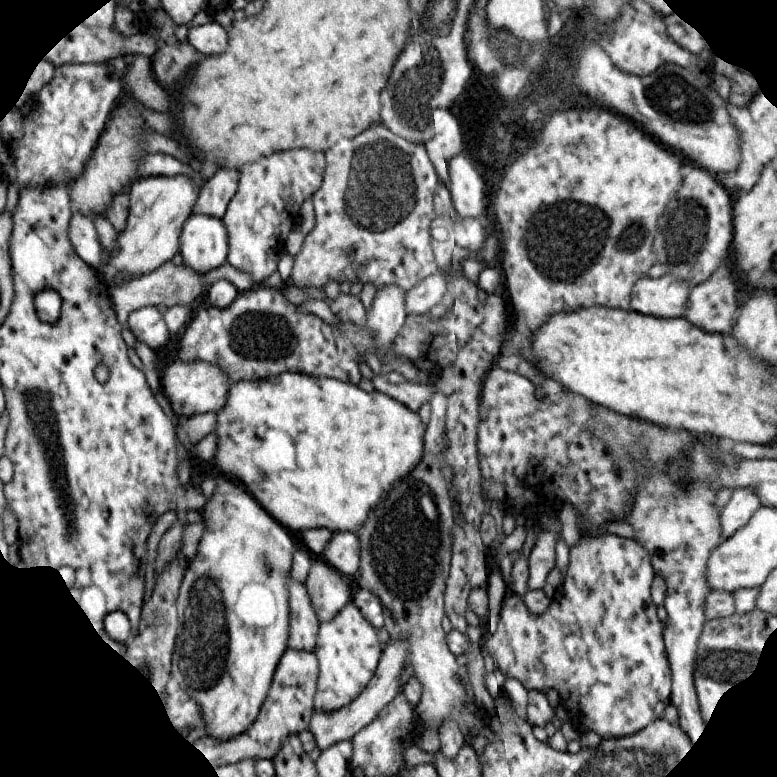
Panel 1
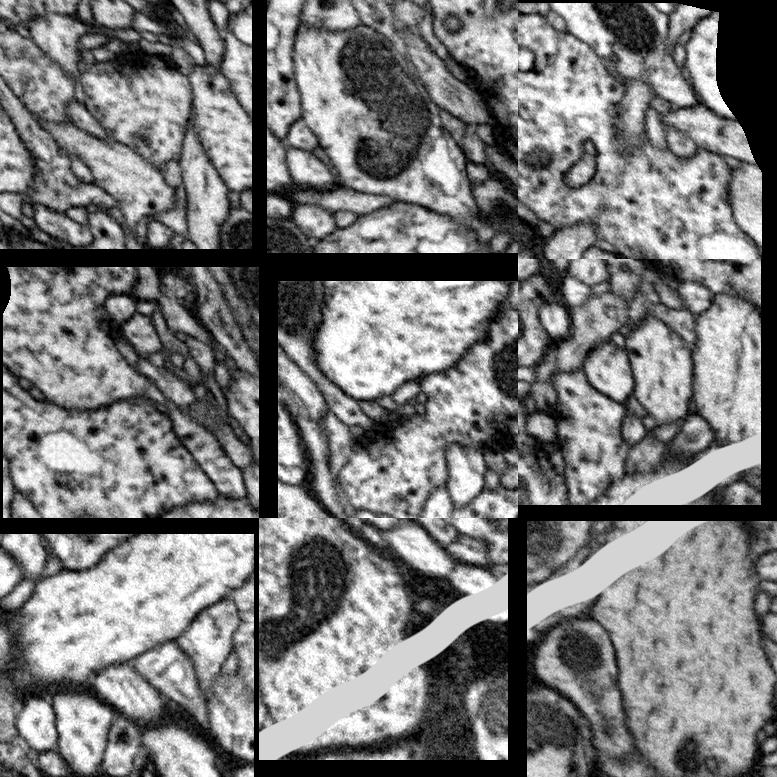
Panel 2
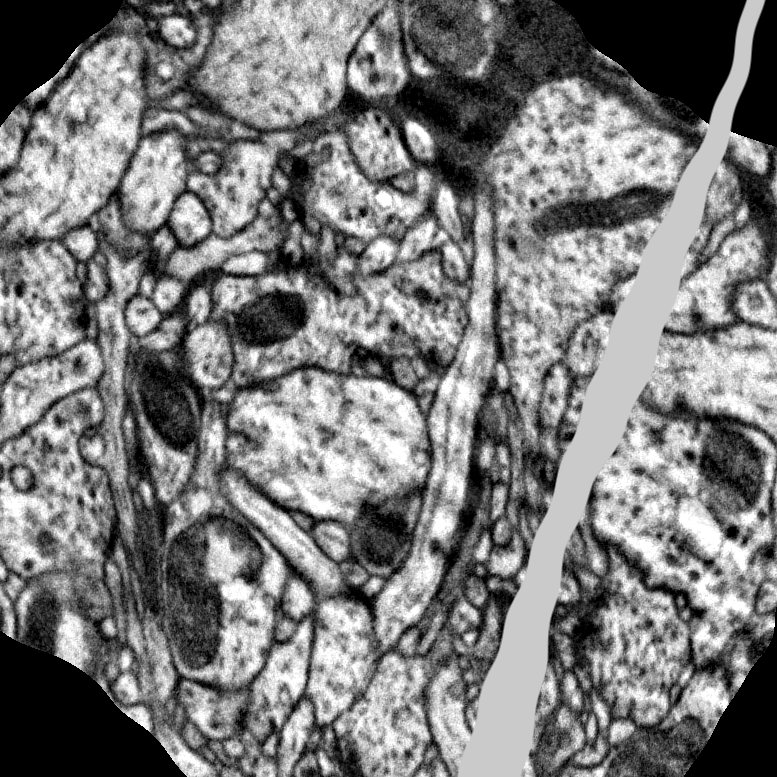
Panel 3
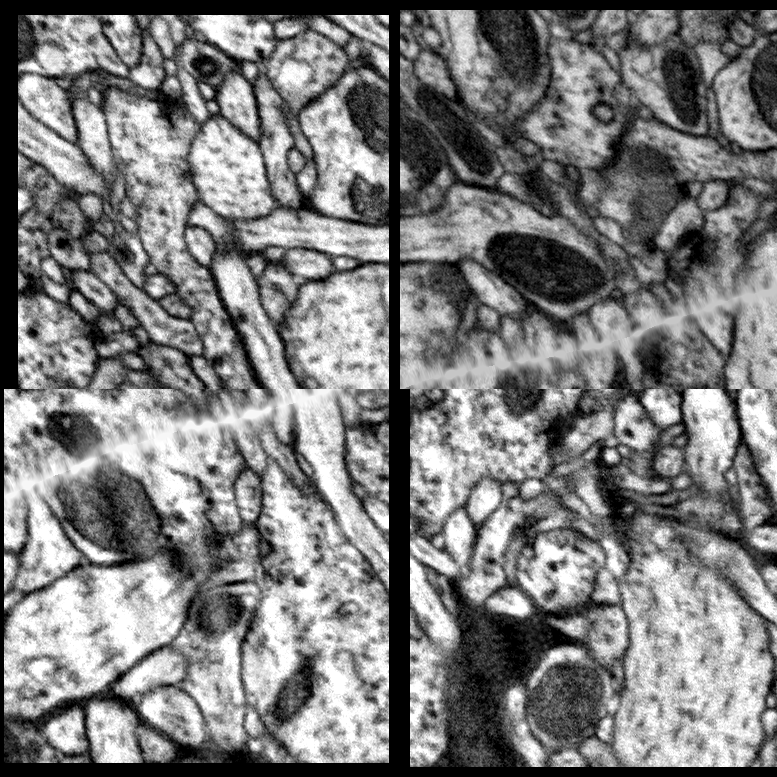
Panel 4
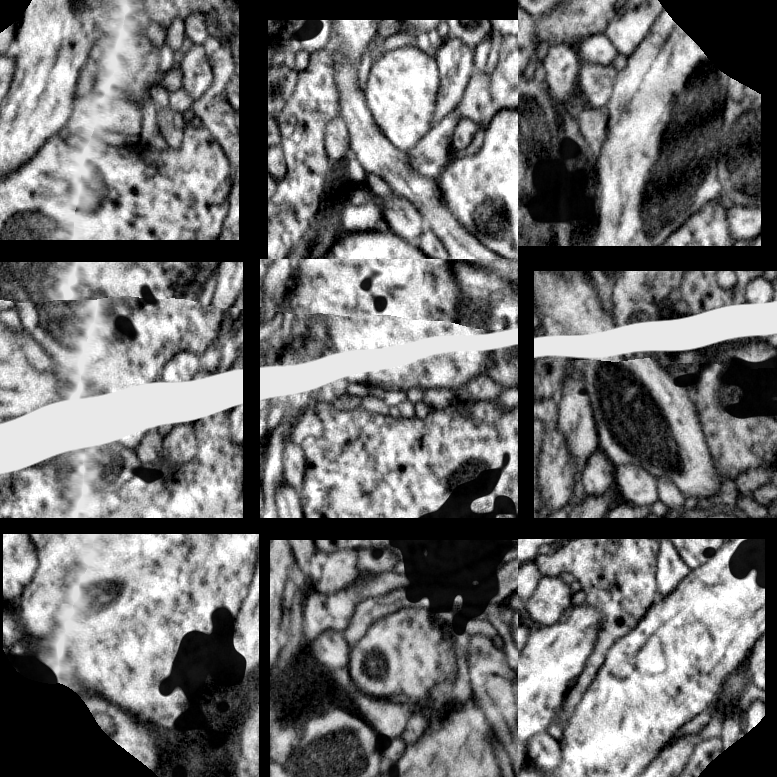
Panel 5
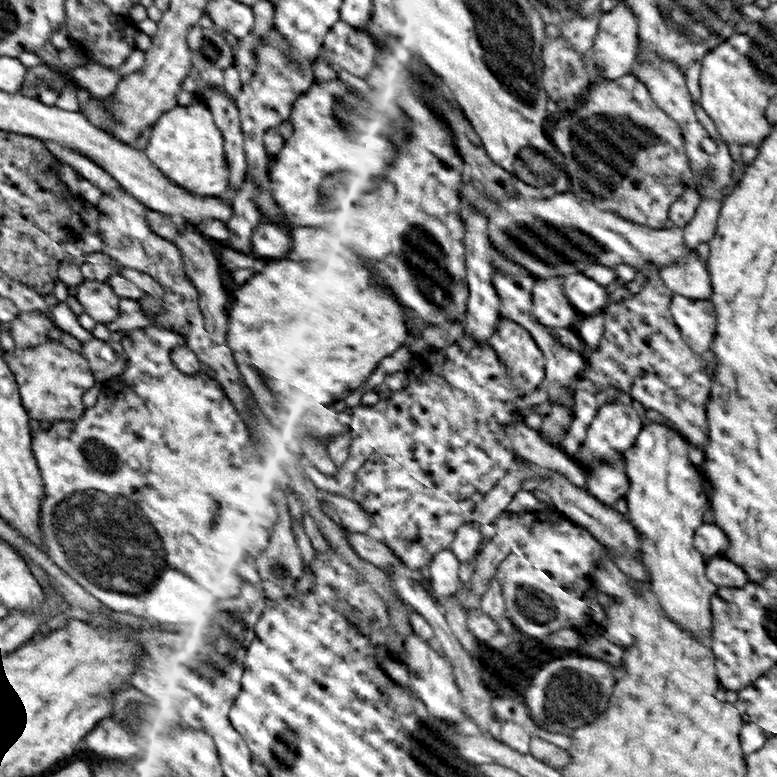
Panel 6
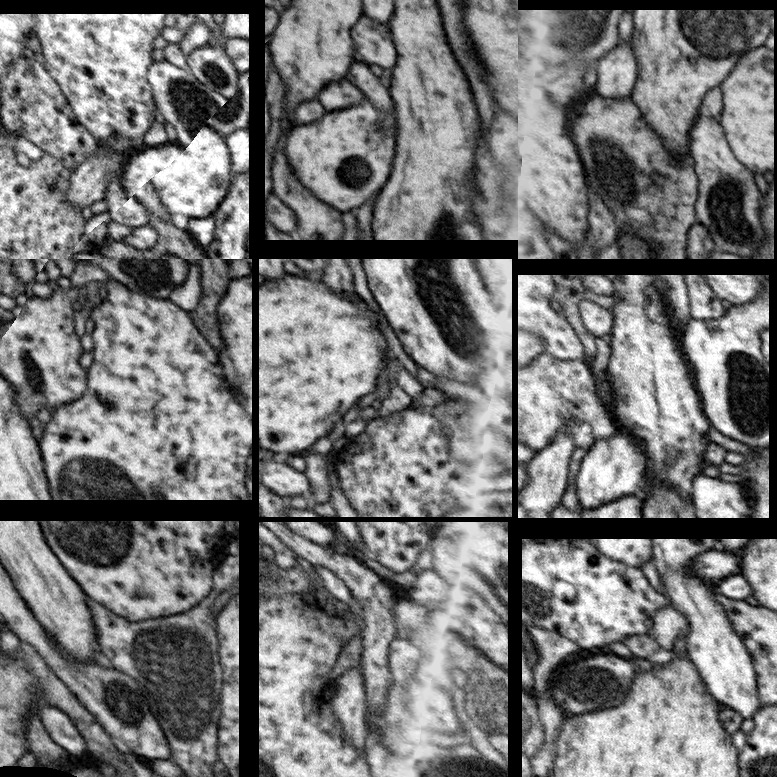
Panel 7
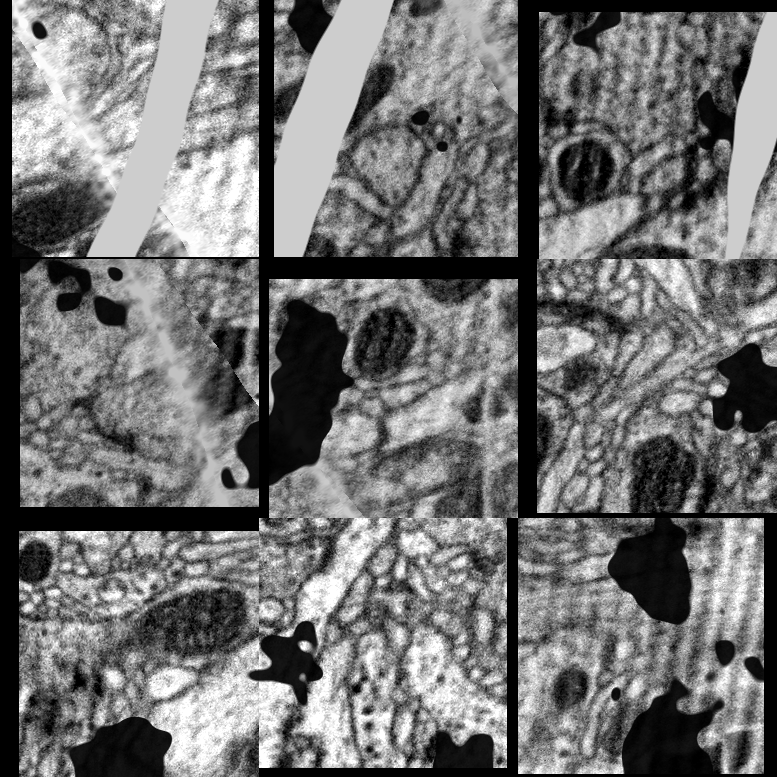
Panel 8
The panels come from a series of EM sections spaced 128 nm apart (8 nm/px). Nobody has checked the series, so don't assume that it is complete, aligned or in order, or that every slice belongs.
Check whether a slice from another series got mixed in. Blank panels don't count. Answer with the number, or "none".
8

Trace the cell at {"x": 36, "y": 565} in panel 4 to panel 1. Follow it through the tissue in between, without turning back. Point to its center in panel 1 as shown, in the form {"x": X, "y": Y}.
{"x": 734, "y": 513}

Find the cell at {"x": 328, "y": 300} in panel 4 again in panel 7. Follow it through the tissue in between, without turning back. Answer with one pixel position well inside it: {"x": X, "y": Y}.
{"x": 298, "y": 356}

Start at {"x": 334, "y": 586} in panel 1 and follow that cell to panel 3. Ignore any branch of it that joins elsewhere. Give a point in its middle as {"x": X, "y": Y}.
{"x": 297, "y": 600}

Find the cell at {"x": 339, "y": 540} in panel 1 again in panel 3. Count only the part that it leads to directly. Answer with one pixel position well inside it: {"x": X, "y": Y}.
{"x": 330, "y": 536}

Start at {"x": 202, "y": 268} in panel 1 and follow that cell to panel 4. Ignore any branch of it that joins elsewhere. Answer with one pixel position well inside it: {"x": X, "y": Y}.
{"x": 664, "y": 402}

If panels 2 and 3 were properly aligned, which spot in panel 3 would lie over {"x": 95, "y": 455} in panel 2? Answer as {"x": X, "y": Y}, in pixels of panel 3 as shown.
{"x": 683, "y": 514}

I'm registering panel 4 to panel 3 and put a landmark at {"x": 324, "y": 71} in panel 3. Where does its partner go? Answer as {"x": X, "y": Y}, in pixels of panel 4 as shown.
{"x": 641, "y": 594}

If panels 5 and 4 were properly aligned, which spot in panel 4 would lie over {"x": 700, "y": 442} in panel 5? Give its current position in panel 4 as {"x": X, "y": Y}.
{"x": 620, "y": 245}

